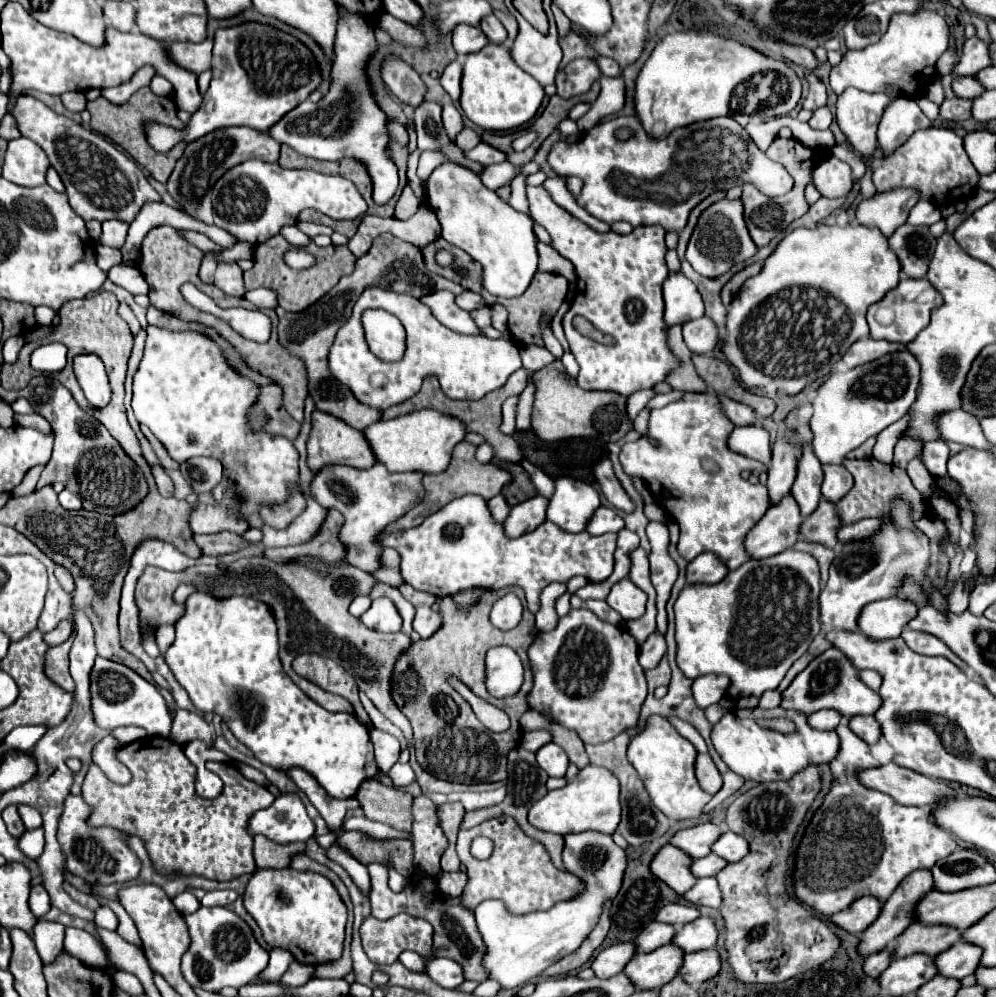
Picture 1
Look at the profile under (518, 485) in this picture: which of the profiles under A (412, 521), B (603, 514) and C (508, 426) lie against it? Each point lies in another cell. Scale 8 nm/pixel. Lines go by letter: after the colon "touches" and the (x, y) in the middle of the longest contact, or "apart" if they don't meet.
A: touches (508, 482)
B: apart
C: apart

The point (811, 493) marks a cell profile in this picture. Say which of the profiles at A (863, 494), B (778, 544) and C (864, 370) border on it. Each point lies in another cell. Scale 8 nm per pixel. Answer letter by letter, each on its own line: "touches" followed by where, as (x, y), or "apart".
A: apart
B: touches (796, 504)
C: touches (814, 454)

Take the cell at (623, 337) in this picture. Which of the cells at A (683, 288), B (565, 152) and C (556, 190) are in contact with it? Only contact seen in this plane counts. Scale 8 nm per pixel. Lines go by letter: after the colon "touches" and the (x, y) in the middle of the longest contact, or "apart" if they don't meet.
A: touches (663, 301)
B: touches (652, 225)
C: touches (571, 213)

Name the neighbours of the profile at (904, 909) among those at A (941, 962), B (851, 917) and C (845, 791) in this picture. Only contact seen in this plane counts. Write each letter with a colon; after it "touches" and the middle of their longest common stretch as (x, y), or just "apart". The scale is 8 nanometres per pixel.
A: apart
B: touches (874, 920)
C: touches (902, 881)

